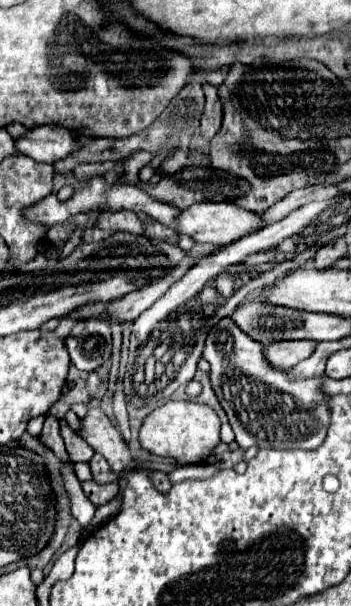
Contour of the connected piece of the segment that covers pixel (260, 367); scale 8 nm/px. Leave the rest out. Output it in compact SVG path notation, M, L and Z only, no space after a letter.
M230 317L220 319L208 333L202 357L210 363L210 379L212 387L218 395L220 405L224 407L228 421L236 433L236 443L242 449L258 447L258 449L316 449L322 445L328 429L328 409L324 399L328 399L320 391L322 377L292 381L286 377L286 371L270 367L262 357L262 345L250 339Z

